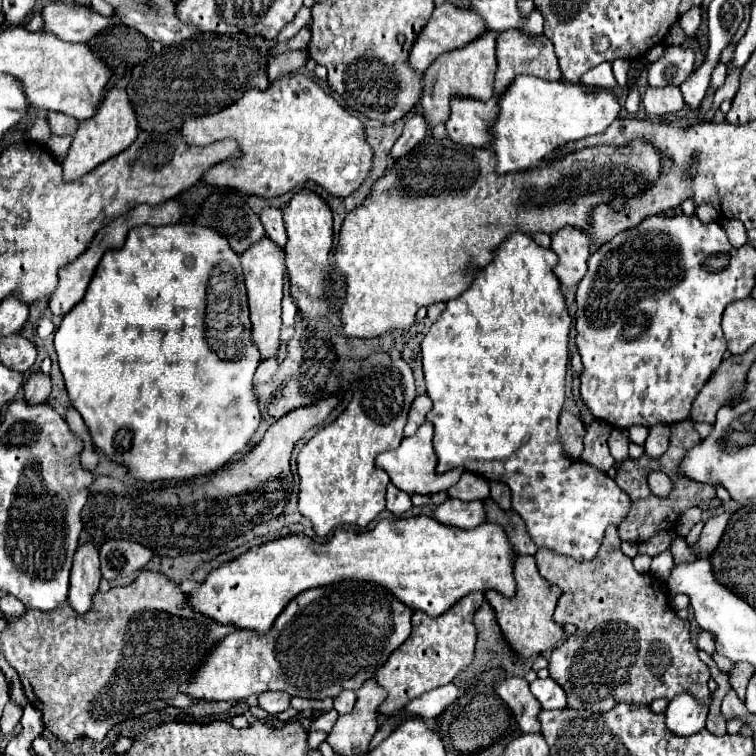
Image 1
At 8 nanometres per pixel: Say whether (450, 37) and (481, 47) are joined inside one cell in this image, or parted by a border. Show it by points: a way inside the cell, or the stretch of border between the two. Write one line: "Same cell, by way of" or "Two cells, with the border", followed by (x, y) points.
Two cells, with the border (433, 59), (436, 59), (437, 55), (444, 54), (445, 51), (452, 51), (466, 46), (473, 39), (484, 34), (485, 31)

